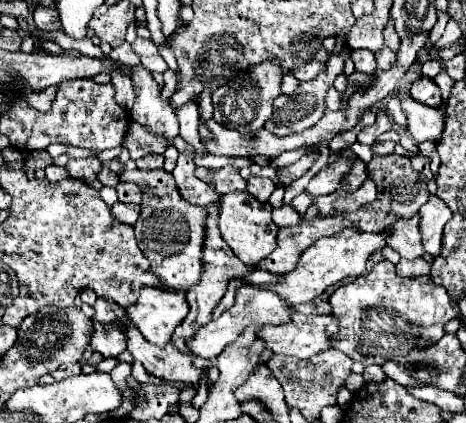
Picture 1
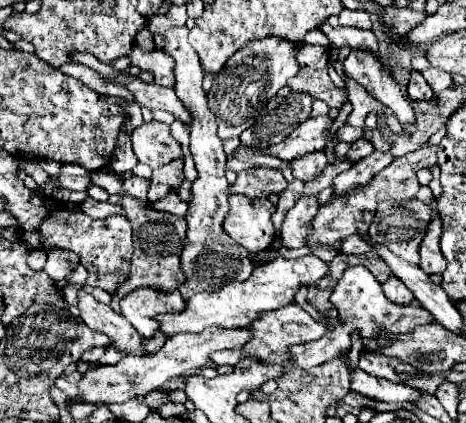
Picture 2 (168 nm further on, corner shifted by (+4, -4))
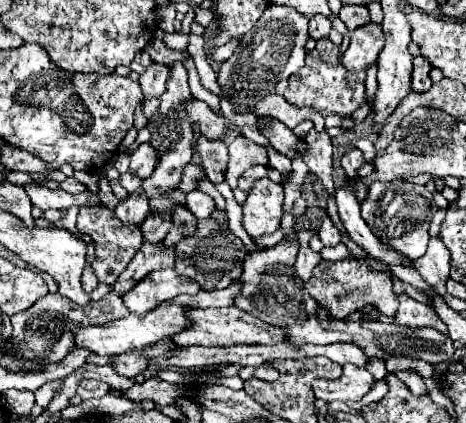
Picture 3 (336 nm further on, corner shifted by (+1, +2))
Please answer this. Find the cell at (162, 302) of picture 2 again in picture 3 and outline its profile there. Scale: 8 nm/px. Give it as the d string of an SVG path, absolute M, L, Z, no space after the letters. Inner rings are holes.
M161 269L161 271L149 273L131 291L127 291L123 301L131 313L137 313L143 317L151 309L159 307L163 301L175 299L181 293L197 295L199 289L201 287L195 285L193 281L183 281L173 269Z

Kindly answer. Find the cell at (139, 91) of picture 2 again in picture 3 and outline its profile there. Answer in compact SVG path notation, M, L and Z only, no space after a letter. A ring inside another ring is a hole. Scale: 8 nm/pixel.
M191 97L189 101L183 101L183 109L187 117L191 119L193 127L199 129L207 139L223 139L227 133L227 123L223 117L215 115L205 101L199 101Z

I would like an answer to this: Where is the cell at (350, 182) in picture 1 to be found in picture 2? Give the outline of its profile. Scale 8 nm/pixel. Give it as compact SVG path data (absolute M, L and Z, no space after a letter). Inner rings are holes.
M316 151L312 155L302 155L300 159L290 161L290 169L294 179L300 181L310 181L322 173L322 169L328 165L324 151Z

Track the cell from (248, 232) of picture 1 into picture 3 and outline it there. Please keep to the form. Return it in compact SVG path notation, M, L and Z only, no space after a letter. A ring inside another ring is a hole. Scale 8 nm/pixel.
M259 179L247 193L243 207L243 227L251 237L275 233L283 215L283 187L271 179Z

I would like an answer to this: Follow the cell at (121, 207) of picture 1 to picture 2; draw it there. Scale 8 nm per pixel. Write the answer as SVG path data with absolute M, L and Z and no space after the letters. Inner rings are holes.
M90 197L80 203L80 211L88 213L92 219L106 219L110 215L124 215L122 207L110 205L106 201L96 201L96 199L90 199Z

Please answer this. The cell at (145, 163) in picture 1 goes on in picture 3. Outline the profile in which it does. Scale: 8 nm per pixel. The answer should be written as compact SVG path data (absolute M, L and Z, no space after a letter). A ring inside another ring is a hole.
M143 191L137 193L129 193L123 201L119 201L119 205L115 207L115 215L125 219L127 223L135 223L141 225L145 221L149 213L149 201L147 195Z

